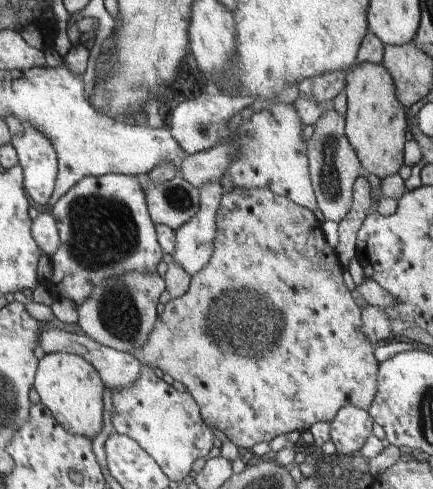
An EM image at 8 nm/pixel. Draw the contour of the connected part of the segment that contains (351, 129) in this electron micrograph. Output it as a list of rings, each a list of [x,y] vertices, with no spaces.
[[[363,62],[347,73],[346,134],[356,149],[364,171],[378,178],[395,175],[401,168],[405,141],[405,110],[396,96],[392,74],[383,64]]]

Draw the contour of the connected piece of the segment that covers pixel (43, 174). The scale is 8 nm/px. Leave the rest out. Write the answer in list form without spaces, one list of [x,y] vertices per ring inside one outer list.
[[[24,124],[22,132],[14,135],[12,144],[17,149],[24,171],[24,183],[29,198],[41,206],[50,205],[60,168],[53,141],[40,128],[35,128],[33,124]]]

